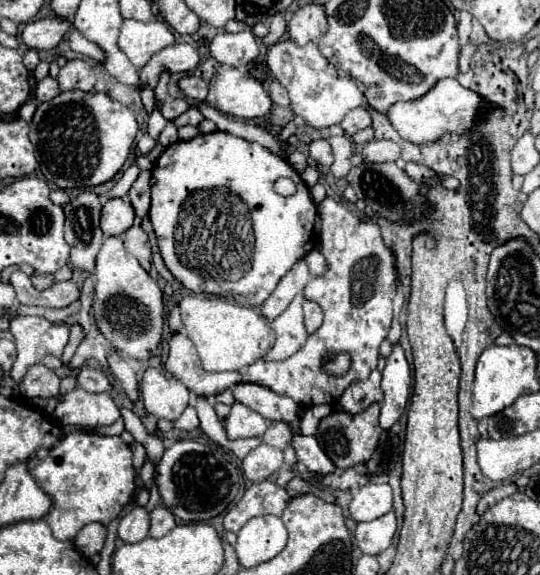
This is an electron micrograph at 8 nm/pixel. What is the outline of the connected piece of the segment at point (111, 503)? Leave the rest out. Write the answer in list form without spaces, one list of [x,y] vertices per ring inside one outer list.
[[[73,431],[57,447],[53,447],[49,455],[37,465],[33,477],[37,485],[51,497],[51,509],[45,515],[45,521],[51,525],[53,535],[61,541],[71,541],[77,535],[77,531],[91,521],[101,521],[107,525],[113,517],[121,513],[123,505],[127,505],[135,493],[135,467],[129,445],[121,437],[85,431]]]

